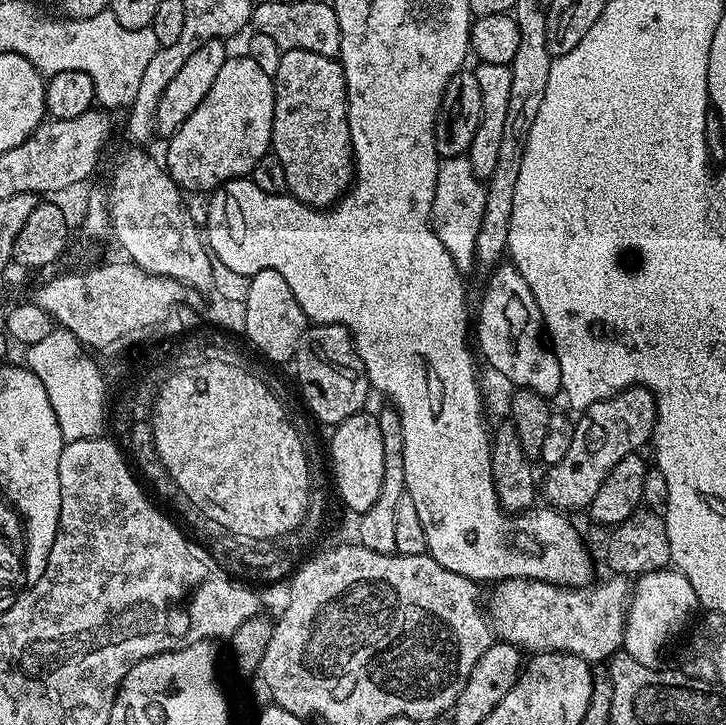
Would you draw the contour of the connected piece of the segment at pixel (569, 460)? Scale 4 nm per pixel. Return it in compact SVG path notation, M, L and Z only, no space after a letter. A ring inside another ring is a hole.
M631 387L625 392L614 394L608 400L594 402L579 413L574 424L574 438L570 441L570 450L562 462L551 465L548 473L542 476L542 496L555 511L565 514L572 512L583 513L594 502L594 494L598 494L602 482L606 482L606 474L622 462L622 458L639 453L643 444L647 445L652 439L652 431L656 428L656 397L647 388Z

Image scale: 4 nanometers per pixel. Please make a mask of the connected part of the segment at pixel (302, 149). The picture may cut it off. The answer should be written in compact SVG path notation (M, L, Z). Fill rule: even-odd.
M284 50L280 54L274 83L276 93L271 151L276 153L278 162L282 162L282 170L286 173L287 195L310 205L313 210L331 209L349 191L354 179L344 68L339 59L314 54L310 50Z

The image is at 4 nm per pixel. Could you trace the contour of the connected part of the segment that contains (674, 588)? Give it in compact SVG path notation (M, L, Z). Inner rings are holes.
M671 567L639 577L630 596L628 620L624 623L623 651L642 662L642 666L664 668L664 651L668 648L668 639L678 635L680 631L683 633L689 627L693 619L692 611L697 611L697 608L694 586L690 586L687 578Z

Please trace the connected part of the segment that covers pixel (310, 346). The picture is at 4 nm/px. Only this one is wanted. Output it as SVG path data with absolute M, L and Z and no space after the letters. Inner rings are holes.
M317 324L305 328L296 347L294 365L300 392L308 408L324 424L335 426L361 411L368 400L370 385L362 358L352 335L341 324Z

